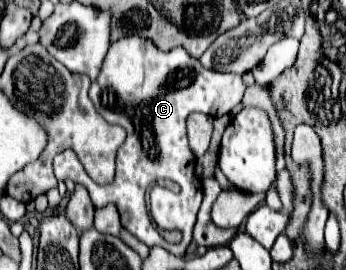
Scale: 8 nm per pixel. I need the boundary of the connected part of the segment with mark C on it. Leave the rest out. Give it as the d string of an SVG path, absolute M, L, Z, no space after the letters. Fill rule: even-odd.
M127 35L109 47L103 69L89 89L89 97L97 113L109 123L123 125L123 129L127 127L127 139L123 149L119 149L115 181L111 185L93 183L75 151L63 151L55 157L55 177L61 181L69 177L73 183L83 183L95 207L117 203L121 225L147 247L159 245L169 253L185 253L191 243L193 221L187 223L183 239L178 229L159 229L149 211L150 192L155 187L173 193L181 192L181 197L189 197L191 207L197 207L199 211L203 187L195 173L195 155L187 143L187 117L191 113L205 113L211 117L227 115L237 103L241 103L243 93L245 83L241 75L205 69L183 47L159 51L151 39Z

